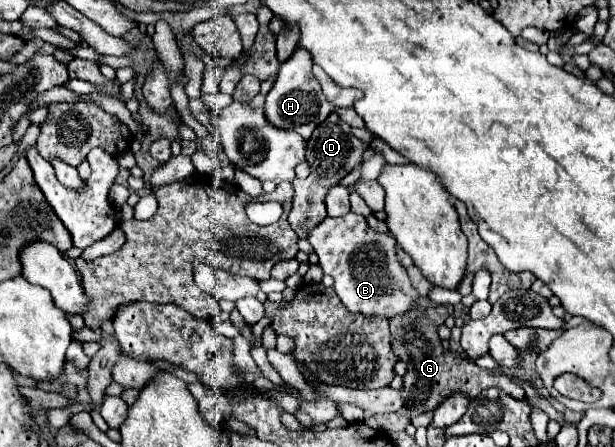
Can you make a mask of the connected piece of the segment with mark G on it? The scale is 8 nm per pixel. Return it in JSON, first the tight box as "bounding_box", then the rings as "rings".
{"bounding_box":[391,298,525,414],"rings":[[[419,298],[419,302],[411,308],[411,312],[391,320],[393,352],[399,354],[399,360],[407,364],[407,374],[403,376],[403,388],[401,388],[405,408],[411,414],[433,412],[451,394],[463,392],[469,400],[473,400],[481,390],[491,386],[499,388],[501,392],[507,392],[515,400],[523,400],[525,390],[519,384],[515,384],[507,374],[479,368],[473,360],[467,360],[457,352],[443,350],[441,340],[437,336],[437,328],[443,324],[443,320],[449,314],[453,314],[453,306],[449,304],[443,306],[443,304],[435,304],[429,298]]]}

